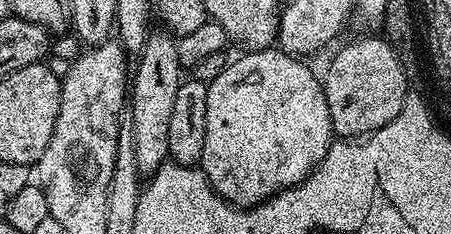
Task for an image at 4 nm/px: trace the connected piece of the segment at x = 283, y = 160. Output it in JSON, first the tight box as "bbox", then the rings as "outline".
{"bbox":[200,46,332,208],"outline":[[[274,46],[264,49],[262,52],[248,52],[239,55],[239,57],[239,60],[231,59],[224,71],[208,85],[208,118],[204,126],[204,150],[202,151],[200,167],[206,175],[206,181],[213,186],[218,196],[223,196],[229,204],[237,207],[252,208],[256,204],[262,204],[265,200],[272,199],[284,190],[296,186],[301,180],[305,180],[314,171],[314,167],[322,161],[324,154],[330,148],[332,133],[330,119],[328,118],[328,102],[322,89],[322,81],[317,75],[314,77],[314,72],[306,65],[305,59],[289,56],[287,52],[283,52]]]}

